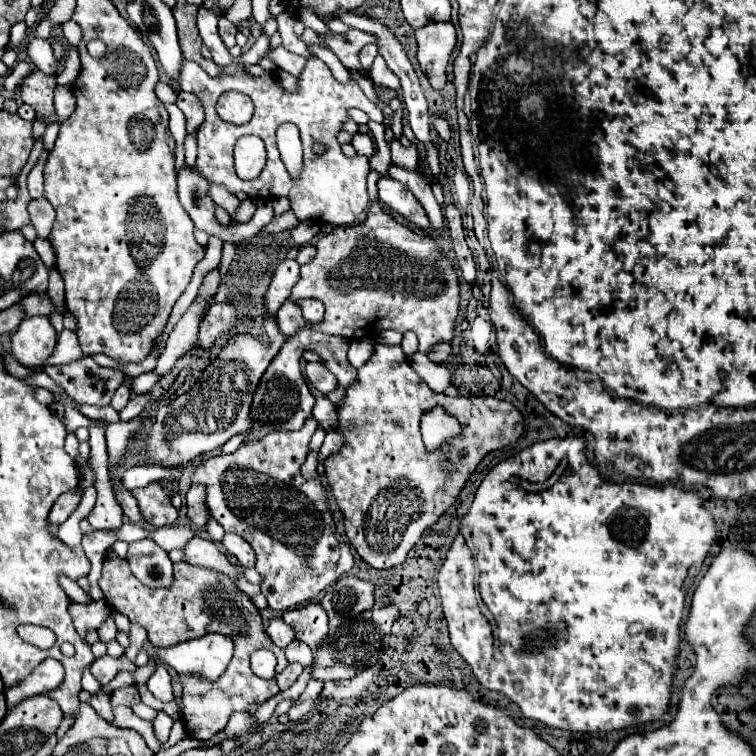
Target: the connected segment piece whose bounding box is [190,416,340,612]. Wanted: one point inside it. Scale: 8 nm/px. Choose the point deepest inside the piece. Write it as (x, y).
(258, 492)

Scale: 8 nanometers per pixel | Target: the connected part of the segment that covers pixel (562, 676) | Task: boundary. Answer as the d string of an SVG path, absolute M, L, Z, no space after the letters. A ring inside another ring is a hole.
M552 438L544 442L536 442L516 456L496 464L480 488L476 490L474 502L470 510L462 518L462 530L470 530L470 538L474 540L474 548L468 544L470 540L460 532L452 542L448 556L438 574L438 590L444 606L444 616L450 628L450 642L456 652L470 664L478 682L488 688L506 694L512 702L516 702L526 718L538 720L550 728L562 728L569 732L604 733L628 726L644 726L654 720L660 720L662 714L670 708L670 692L672 680L676 674L676 658L680 654L680 620L686 598L686 580L688 570L692 566L700 566L714 542L716 526L712 514L702 506L702 496L696 490L682 490L676 486L646 486L636 482L608 482L600 476L598 468L592 466L586 458L584 438ZM478 570L478 590L482 602L492 612L498 630L498 646L494 648L494 636L490 632L490 624L478 610L474 596L474 578ZM526 616L546 616L546 632L538 632L538 644L530 648L530 652L520 652L518 644L522 644L522 628L526 628Z

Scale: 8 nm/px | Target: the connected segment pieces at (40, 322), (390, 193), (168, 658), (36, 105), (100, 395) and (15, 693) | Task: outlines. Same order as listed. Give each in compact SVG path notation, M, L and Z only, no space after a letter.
M48 316L24 318L12 336L12 356L22 366L42 366L56 346L56 330Z
M382 176L378 180L378 196L380 196L382 204L396 210L398 214L402 214L412 224L416 224L416 226L420 226L424 230L430 228L430 222L428 222L428 216L426 216L422 204L414 198L414 194L410 194L406 184L402 184L402 182L394 180L394 178Z
M206 634L202 638L178 642L158 650L158 658L172 666L178 674L200 672L208 680L222 676L222 670L232 658L234 642L224 634Z
M34 69L23 79L20 88L23 102L30 104L36 110L38 118L42 118L46 124L58 122L58 116L52 104L54 88L56 88L56 74L44 74Z
M90 356L80 360L44 366L44 372L78 404L108 406L116 388L124 382L124 374L116 368L98 366Z
M48 658L42 664L38 664L30 676L26 676L24 680L20 680L18 684L14 684L12 688L6 690L8 708L12 708L14 704L18 704L24 698L30 698L34 694L52 692L52 690L60 688L62 682L64 682L64 666L58 660Z

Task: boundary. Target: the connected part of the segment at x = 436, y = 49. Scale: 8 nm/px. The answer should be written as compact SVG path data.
M434 22L416 30L418 40L418 64L428 76L434 90L442 90L446 84L446 66L456 46L456 30L450 22Z

